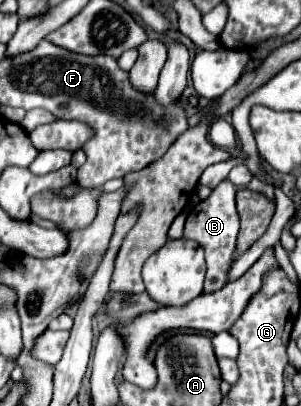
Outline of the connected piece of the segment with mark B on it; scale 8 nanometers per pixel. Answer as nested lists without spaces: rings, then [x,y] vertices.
[[[229,179],[221,181],[205,201],[201,201],[193,207],[193,211],[187,215],[187,221],[185,221],[183,237],[199,241],[199,245],[205,249],[205,261],[207,261],[205,291],[215,291],[227,283],[227,269],[231,265],[231,259],[235,253],[235,243],[237,243],[237,233],[239,233],[235,191],[237,189]]]

